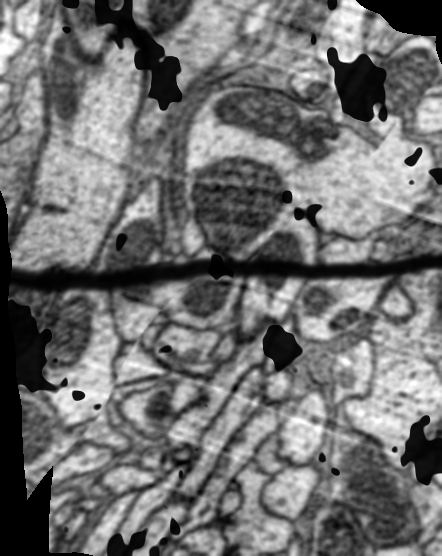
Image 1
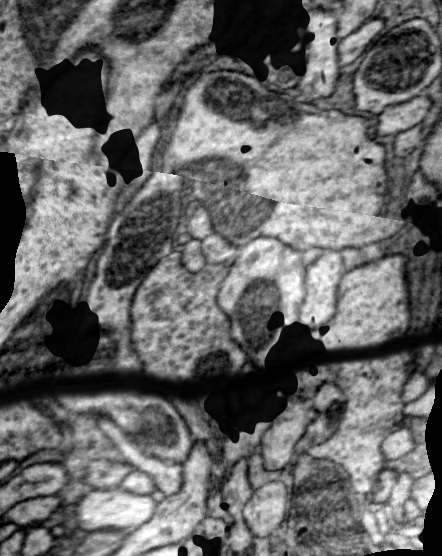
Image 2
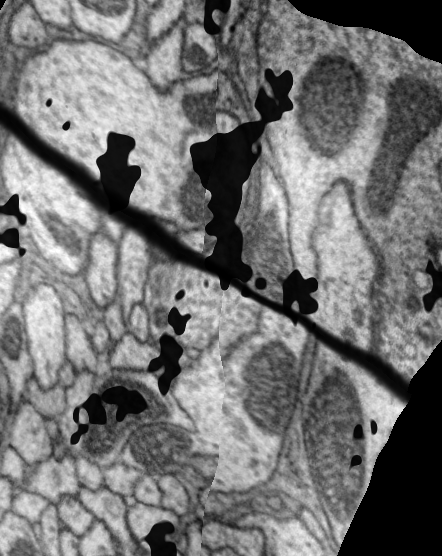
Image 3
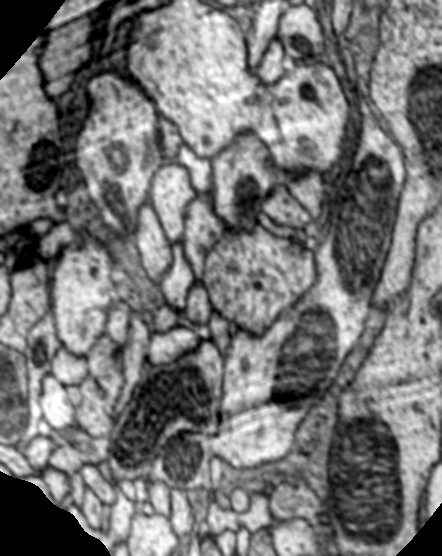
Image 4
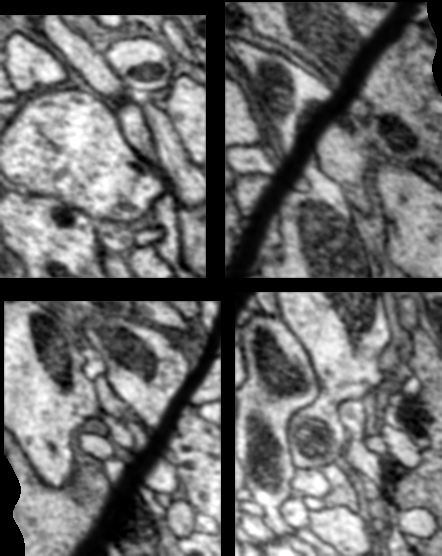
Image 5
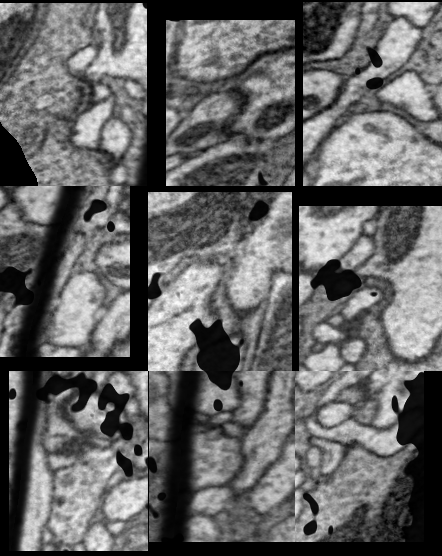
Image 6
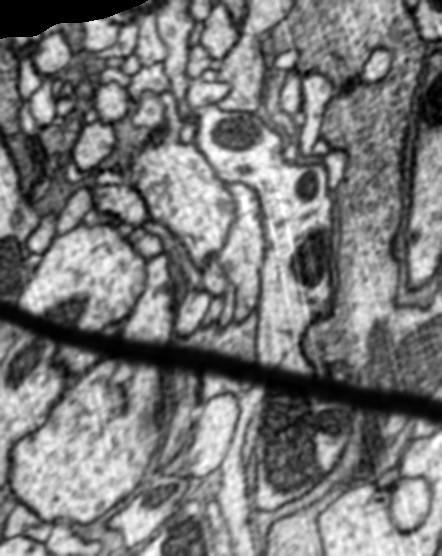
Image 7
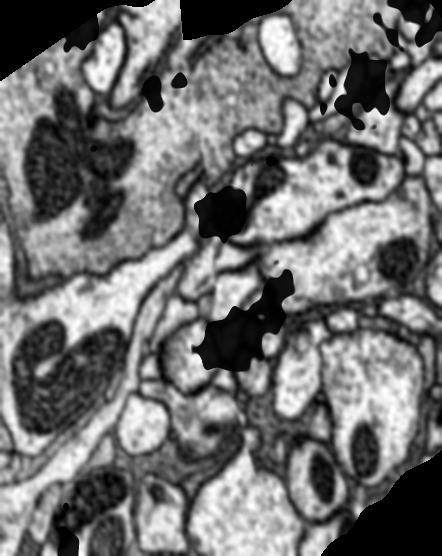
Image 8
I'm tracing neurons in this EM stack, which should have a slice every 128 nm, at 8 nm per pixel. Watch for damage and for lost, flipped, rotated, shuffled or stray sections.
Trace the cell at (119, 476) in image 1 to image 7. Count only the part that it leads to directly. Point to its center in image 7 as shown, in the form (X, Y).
(219, 35)

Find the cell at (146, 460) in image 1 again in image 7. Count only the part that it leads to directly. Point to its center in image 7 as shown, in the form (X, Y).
(202, 93)

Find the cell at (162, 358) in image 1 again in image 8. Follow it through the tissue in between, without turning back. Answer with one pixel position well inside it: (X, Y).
(420, 318)

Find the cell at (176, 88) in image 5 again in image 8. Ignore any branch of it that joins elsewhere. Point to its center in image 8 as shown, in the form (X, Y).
(143, 426)

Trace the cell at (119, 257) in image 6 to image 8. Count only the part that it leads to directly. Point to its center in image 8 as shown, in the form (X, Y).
(161, 505)

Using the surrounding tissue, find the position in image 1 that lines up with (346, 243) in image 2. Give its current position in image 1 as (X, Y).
(375, 231)

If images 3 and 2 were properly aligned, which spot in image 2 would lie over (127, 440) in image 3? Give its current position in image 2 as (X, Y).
(189, 448)

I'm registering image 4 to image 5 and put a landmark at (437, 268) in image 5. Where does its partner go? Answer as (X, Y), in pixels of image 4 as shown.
(383, 431)

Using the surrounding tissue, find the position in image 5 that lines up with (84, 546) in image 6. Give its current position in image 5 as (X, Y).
(190, 515)

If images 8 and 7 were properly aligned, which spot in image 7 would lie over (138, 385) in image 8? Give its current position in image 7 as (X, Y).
(236, 399)

